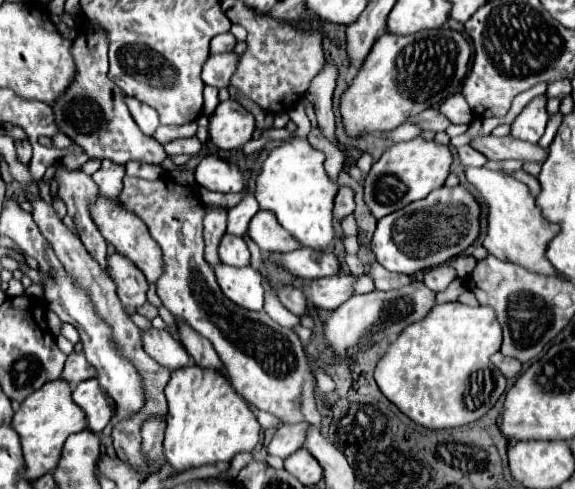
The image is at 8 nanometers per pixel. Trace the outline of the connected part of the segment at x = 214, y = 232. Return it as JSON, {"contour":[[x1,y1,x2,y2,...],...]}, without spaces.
{"contour":[[207,207,203,225,205,225,205,261,211,267,217,267,221,265,221,259,217,255,217,243,221,243,227,229,227,211,221,207]]}

